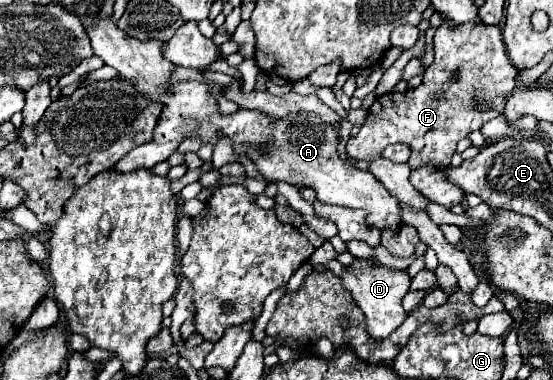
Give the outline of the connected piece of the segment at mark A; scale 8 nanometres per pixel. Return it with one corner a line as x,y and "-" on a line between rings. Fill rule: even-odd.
82,16
82,24
92,40
92,50
100,56
108,66
116,68
122,80
134,84
140,96
146,96
150,102
162,104
162,114
158,118
158,126
154,128
152,142
146,142
126,154
114,168
118,172
132,172
136,168
154,168
158,162
168,160
184,138
198,136
202,144
216,146
220,136
232,140
234,146
246,146
246,156
254,162
256,170
268,182
288,182
298,188
312,188
316,198
324,204
338,204
346,208
360,208
366,210
366,222
376,226
378,230
392,228
396,230
400,220
400,206
390,192
370,174
350,166
348,162
340,160
336,152
338,138
334,136
334,128
330,124
322,124
318,116
306,116
306,112
298,112
298,116
288,116
288,126
284,118
272,118
258,110
236,110
234,114
220,114
218,102
210,96
206,84
172,84
170,76
174,72
174,64
162,56
162,42
148,40
140,42
130,38
126,32
116,28
116,20
106,18
96,22
96,16
-
272,140
272,146
270,146
-
266,148
266,152
264,152

